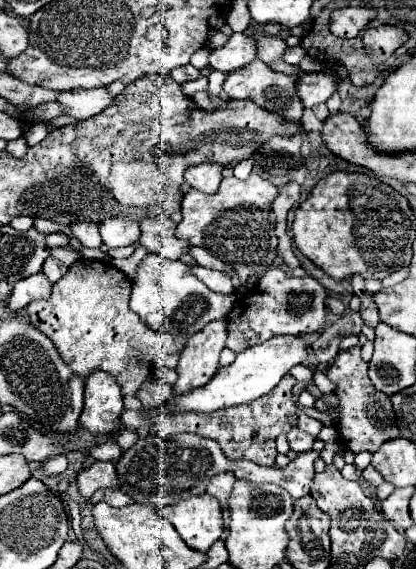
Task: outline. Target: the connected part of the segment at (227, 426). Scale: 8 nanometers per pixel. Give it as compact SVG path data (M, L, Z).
M286 376L282 378L282 382L266 396L246 402L246 404L238 404L238 406L230 406L230 408L222 408L222 410L214 410L212 414L198 414L198 412L180 412L180 414L172 414L168 416L158 428L156 432L166 436L166 434L180 434L180 432L192 432L198 434L202 438L212 438L220 444L222 452L228 458L244 458L250 460L258 466L274 466L274 458L276 458L276 436L282 432L290 432L290 424L286 420L286 416L290 412L298 414L298 426L300 430L308 432L310 436L318 436L318 432L322 430L322 422L306 416L298 404L294 402L292 396L292 388L294 388L296 380L294 376Z

